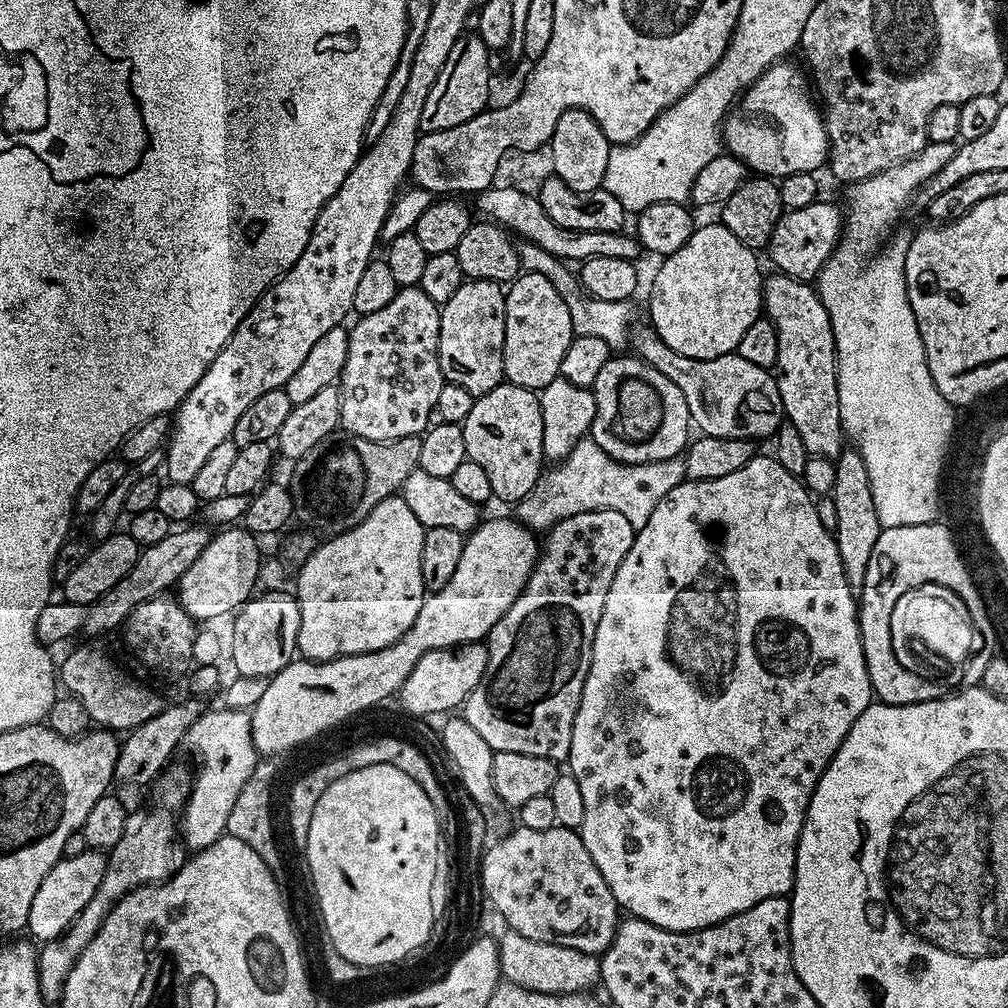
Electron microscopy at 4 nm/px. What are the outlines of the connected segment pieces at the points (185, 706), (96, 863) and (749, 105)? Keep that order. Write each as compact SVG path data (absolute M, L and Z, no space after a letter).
M187 698L181 704L169 703L150 722L142 722L142 726L131 729L120 740L120 753L116 763L115 779L125 780L128 784L148 784L151 785L156 777L168 767L172 756L184 742L184 736L194 726L194 722L199 718L202 711L201 701L196 698Z
M89 850L61 858L52 867L50 874L42 878L42 886L38 886L38 894L34 894L34 902L30 902L27 935L36 942L57 940L59 936L63 936L74 922L74 918L78 918L86 902L90 902L90 898L94 898L94 894L102 886L107 865L107 855L100 850Z
M788 63L770 65L749 88L745 88L722 125L723 147L737 156L745 169L769 178L783 178L799 172L815 173L816 168L825 167L828 158L826 126L810 91L809 77Z

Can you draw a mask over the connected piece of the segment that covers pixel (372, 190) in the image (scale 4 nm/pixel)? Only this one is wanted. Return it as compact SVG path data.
M385 134L378 138L376 144L368 144L360 153L360 161L346 174L346 182L338 186L338 190L322 206L318 218L314 222L314 230L310 234L310 242L306 242L306 250L302 250L302 258L290 266L290 270L274 281L258 298L258 302L238 322L234 334L218 350L218 358L210 362L206 374L198 378L198 382L186 394L179 408L175 409L174 419L170 424L170 431L166 441L164 452L163 471L168 471L167 479L174 484L191 484L198 470L205 465L206 458L222 442L232 439L234 422L257 398L262 398L266 390L283 388L284 384L302 366L306 354L314 347L314 342L322 338L330 330L341 327L344 319L352 312L354 302L354 290L358 287L358 281L362 270L373 260L372 252L380 240L380 231L384 225L386 214L390 210L392 201L396 199L405 183L406 177L412 169L414 158L414 146L416 140L408 136L392 136Z

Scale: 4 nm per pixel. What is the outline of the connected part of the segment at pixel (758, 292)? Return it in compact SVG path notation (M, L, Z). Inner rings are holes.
M719 222L713 224L704 224L697 227L690 234L690 238L686 242L686 246L682 246L682 250L674 250L674 254L663 257L659 261L660 269L656 272L656 277L652 280L652 293L648 296L648 312L652 315L650 325L666 342L667 346L678 354L684 354L694 359L714 359L719 355L735 353L742 342L742 334L746 334L746 330L750 330L750 326L754 326L754 322L761 319L762 305L764 303L764 282L765 277L760 276L760 264L756 261L757 253L751 248L747 248L742 242L738 242L738 238L734 238L734 234L730 234L730 230L726 230L726 226Z

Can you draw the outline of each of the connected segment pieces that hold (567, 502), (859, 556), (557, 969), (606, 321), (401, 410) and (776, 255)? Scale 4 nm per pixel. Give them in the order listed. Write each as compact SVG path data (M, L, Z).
M585 438L577 442L563 460L541 471L538 482L534 482L534 490L530 490L526 498L516 501L514 516L533 533L544 534L562 522L562 518L570 518L574 514L586 514L590 510L618 510L618 514L623 514L626 522L638 530L650 522L654 506L658 506L658 502L662 502L662 498L666 498L674 486L683 484L685 479L684 461L680 456L657 464L622 464L610 458L598 442Z
M851 446L845 447L834 463L834 490L830 499L834 502L834 510L838 510L834 529L838 558L842 558L846 582L853 590L858 590L864 585L866 566L870 566L870 554L874 554L874 542L878 542L882 529L870 490L870 474L866 474L866 462L862 462L860 452Z
M509 928L503 931L502 936L497 939L497 948L501 977L507 983L520 985L535 992L558 994L591 991L599 985L599 957L583 954L582 951L570 947L558 946L557 943L538 942Z
M521 241L517 245L517 252L521 269L524 272L542 274L554 287L554 290L557 290L558 294L562 296L562 300L570 312L571 328L575 335L601 338L602 342L606 342L608 347L614 350L621 349L618 347L624 346L629 341L630 331L635 321L631 301L611 302L586 296L577 273L573 269L571 271L569 269L571 267L565 261L554 258L540 246L535 246L528 241Z
M413 286L410 288L397 287L394 299L386 306L382 306L382 310L374 310L374 314L366 314L365 316L359 317L355 322L356 325L351 325L348 328L348 349L346 350L346 366L342 366L342 374L338 381L338 387L340 390L340 428L343 429L347 435L357 436L358 438L366 438L367 440L397 440L398 438L406 438L407 436L420 436L421 433L429 427L430 421L433 419L436 411L436 403L438 402L438 393L442 391L442 386L446 383L444 375L442 374L442 366L440 365L440 355L438 354L438 342L440 341L440 310L441 305L435 304L426 293L423 292L423 287Z
M817 198L815 201L813 201L812 204L808 206L802 206L801 209L787 209L781 215L780 221L778 222L778 226L774 226L774 234L770 238L770 242L768 243L767 249L766 249L766 255L769 256L770 259L772 259L772 264L777 273L783 274L785 276L792 276L795 280L802 280L805 282L812 282L815 281L817 274L820 273L822 270L822 266L825 264L826 261L832 256L832 252L836 249L836 244L838 241L840 241L840 233L842 229L845 227L846 220L845 217L842 215L842 208L841 208L841 216L840 216L840 208L836 204L827 204L826 201L824 201L824 198Z

